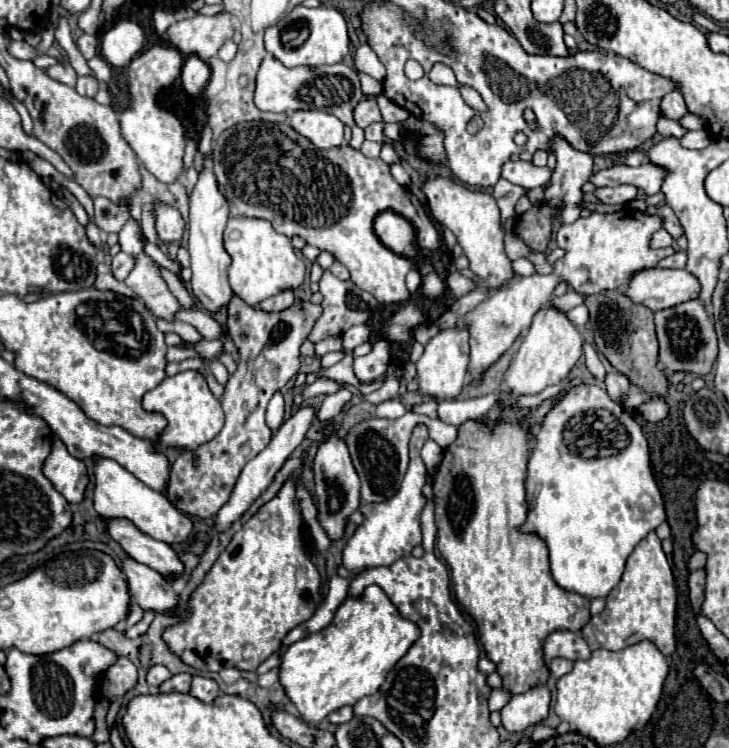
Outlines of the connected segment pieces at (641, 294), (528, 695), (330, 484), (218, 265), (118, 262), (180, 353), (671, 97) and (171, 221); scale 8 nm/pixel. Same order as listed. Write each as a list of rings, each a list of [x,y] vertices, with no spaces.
[[[642,270],[630,280],[630,286],[626,288],[626,296],[632,302],[644,304],[652,312],[696,300],[698,294],[700,282],[688,270]]]
[[[546,686],[532,688],[524,694],[516,694],[500,710],[502,726],[512,732],[524,732],[530,726],[536,726],[548,718],[550,708],[550,690]]]
[[[326,426],[326,442],[318,448],[314,458],[314,492],[318,500],[318,522],[330,540],[340,540],[344,536],[350,514],[360,506],[360,480],[350,462],[346,442],[338,438],[330,426]]]
[[[212,160],[204,162],[204,172],[198,176],[198,184],[190,196],[190,244],[188,252],[192,258],[192,294],[198,302],[208,310],[216,312],[226,306],[230,300],[230,284],[228,284],[228,264],[230,256],[222,244],[222,232],[228,220],[228,202],[218,190],[218,182],[212,172]]]
[[[118,252],[110,262],[110,272],[116,280],[124,280],[128,276],[128,272],[132,270],[132,266],[134,266],[134,258],[124,252]]]
[[[168,348],[166,352],[166,362],[178,362],[184,358],[194,358],[198,356],[194,350],[180,350],[180,348]]]
[[[676,90],[668,92],[668,94],[660,100],[660,112],[662,112],[666,118],[672,118],[672,120],[682,118],[682,116],[688,112],[682,94],[676,92]]]
[[[156,204],[156,232],[164,244],[180,242],[184,228],[186,228],[186,224],[178,210],[174,210],[172,206],[166,206],[166,204]]]

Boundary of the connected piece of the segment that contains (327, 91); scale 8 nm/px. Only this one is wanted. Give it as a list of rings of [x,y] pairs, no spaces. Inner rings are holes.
[[[266,56],[260,64],[256,76],[256,92],[254,104],[264,112],[296,112],[296,110],[320,110],[340,118],[344,124],[354,124],[352,110],[362,100],[362,88],[358,72],[344,62],[334,66],[296,66],[286,68],[274,56]]]

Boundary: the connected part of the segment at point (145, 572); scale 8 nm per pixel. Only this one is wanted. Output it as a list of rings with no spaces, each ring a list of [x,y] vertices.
[[[130,556],[122,560],[122,570],[126,574],[126,582],[134,600],[144,610],[150,608],[154,612],[168,612],[174,608],[178,594],[172,590],[172,586],[164,580],[162,574],[158,574],[146,564],[136,562]]]

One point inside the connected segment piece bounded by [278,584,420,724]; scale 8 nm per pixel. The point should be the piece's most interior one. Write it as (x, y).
(350, 658)

